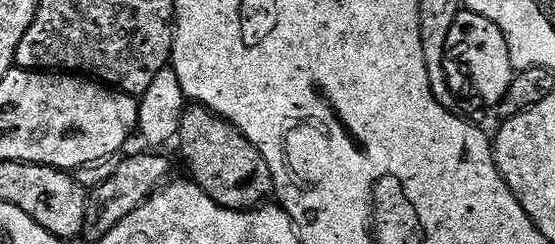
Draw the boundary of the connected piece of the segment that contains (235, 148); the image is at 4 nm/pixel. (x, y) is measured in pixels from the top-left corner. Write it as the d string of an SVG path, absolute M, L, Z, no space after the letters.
M190 106L185 109L176 137L177 144L193 183L198 184L212 202L228 210L248 212L251 208L263 207L269 201L266 199L275 195L274 179L260 150L244 138L236 125L207 108Z

